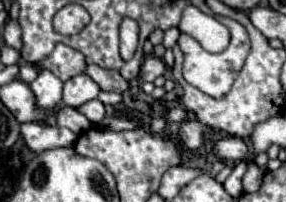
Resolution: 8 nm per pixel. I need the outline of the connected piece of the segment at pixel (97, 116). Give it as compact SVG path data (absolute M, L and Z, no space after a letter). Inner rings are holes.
M96 98L96 100L90 100L88 104L80 106L78 110L80 110L82 114L86 114L90 122L96 122L96 124L100 124L100 122L104 120L104 116L106 116L106 112L104 112L104 104L102 104L98 98ZM86 108L88 108L88 112L92 112L92 114L86 114ZM90 108L92 108L92 110L90 110Z

